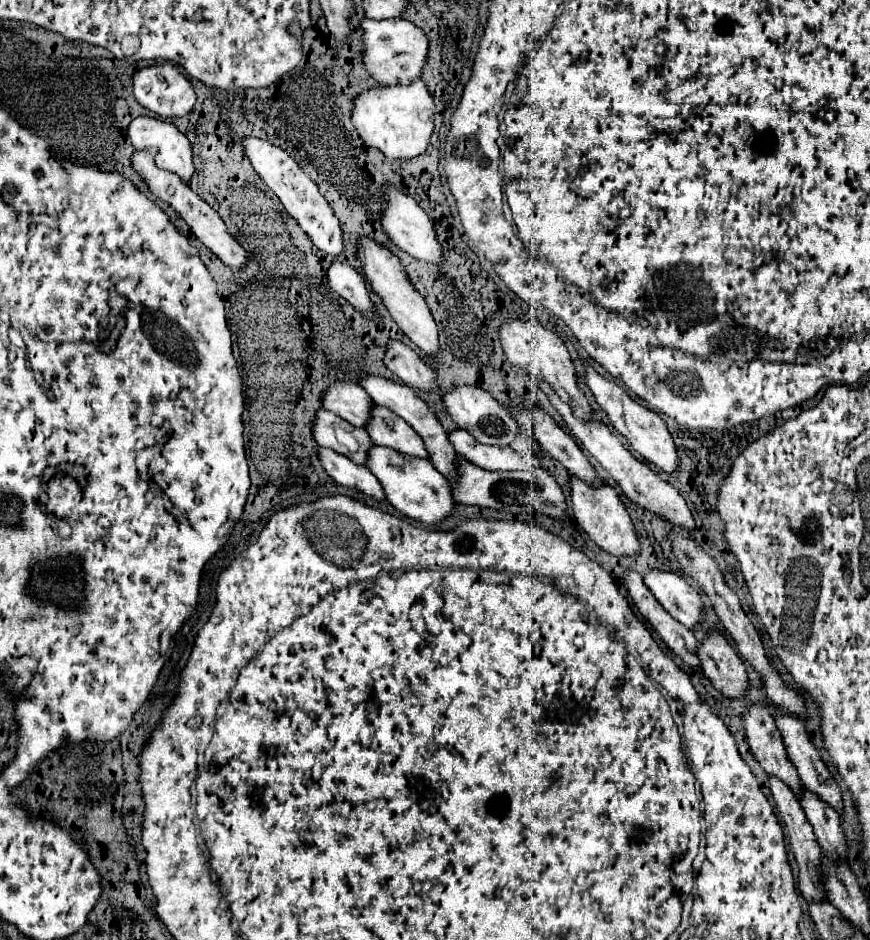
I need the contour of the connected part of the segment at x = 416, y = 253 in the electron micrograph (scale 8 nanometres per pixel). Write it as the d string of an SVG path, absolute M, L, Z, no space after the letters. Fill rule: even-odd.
M389 188L385 192L385 210L381 212L381 224L385 228L385 232L389 234L389 238L407 254L411 254L413 258L427 262L427 264L435 264L441 266L443 264L443 248L437 242L437 234L435 228L429 220L429 216L423 212L423 208L407 194L403 194L397 188Z

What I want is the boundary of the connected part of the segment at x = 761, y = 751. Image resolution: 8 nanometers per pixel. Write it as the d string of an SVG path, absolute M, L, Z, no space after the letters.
M753 706L743 716L743 722L745 722L749 748L757 758L757 762L763 766L767 774L783 780L789 786L789 790L799 798L803 792L803 786L797 776L797 770L793 768L793 762L785 752L781 732L777 730L777 724L771 712L763 706Z

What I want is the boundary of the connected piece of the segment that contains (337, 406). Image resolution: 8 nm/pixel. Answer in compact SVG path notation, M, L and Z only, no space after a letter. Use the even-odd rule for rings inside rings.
M335 382L323 398L323 408L345 418L353 426L365 428L371 420L371 410L375 402L359 384Z

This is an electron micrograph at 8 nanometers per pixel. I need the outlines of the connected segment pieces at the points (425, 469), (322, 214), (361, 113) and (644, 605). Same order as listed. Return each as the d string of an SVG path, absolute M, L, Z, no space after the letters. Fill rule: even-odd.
M373 446L369 450L369 460L367 460L369 470L377 476L381 482L385 496L389 504L403 516L423 522L423 524L439 524L445 518L449 518L455 510L455 500L451 494L451 484L447 482L441 472L433 468L429 460L407 456L401 452L395 452L393 448L383 448L383 446Z
M243 138L243 146L245 146L245 154L251 160L253 168L257 170L257 174L279 196L285 210L297 220L297 224L311 238L311 242L325 254L339 256L343 252L343 230L341 230L339 220L333 214L331 206L321 196L317 184L313 184L313 180L309 176L305 176L305 172L299 168L299 164L279 146L273 146L267 140L259 140L259 138Z
M415 80L409 86L383 86L365 90L355 98L355 110L351 116L361 140L381 150L387 158L417 158L425 154L429 138L433 134L435 102L423 80Z
M635 570L625 572L625 586L627 586L637 610L645 616L645 620L661 636L661 640L667 644L667 648L693 670L701 670L701 664L697 660L699 642L697 642L695 634L689 628L685 628L681 622L673 620L673 616L669 616L661 608L661 604L657 604L657 598L649 592L649 588L645 588L643 578Z

